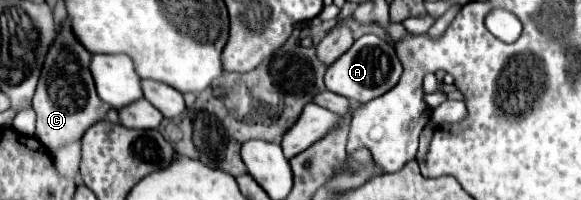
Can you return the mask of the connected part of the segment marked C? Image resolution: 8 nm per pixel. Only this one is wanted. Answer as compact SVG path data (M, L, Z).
M66 21L46 55L44 69L42 69L34 99L32 99L32 109L36 111L36 135L34 137L48 149L60 149L68 143L82 139L86 129L102 121L110 109L96 95L94 81L88 69L90 57L92 55L74 37L70 29L70 21Z

